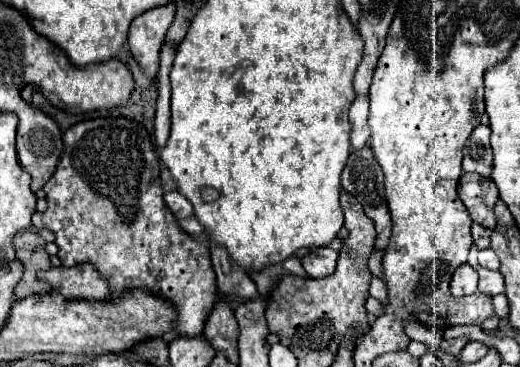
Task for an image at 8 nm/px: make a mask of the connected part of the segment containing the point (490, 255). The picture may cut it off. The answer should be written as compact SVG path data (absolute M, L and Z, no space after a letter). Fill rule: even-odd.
M490 248L478 252L478 262L480 262L480 266L484 266L484 268L488 268L488 270L498 270L498 266L500 266L498 256L496 256Z

